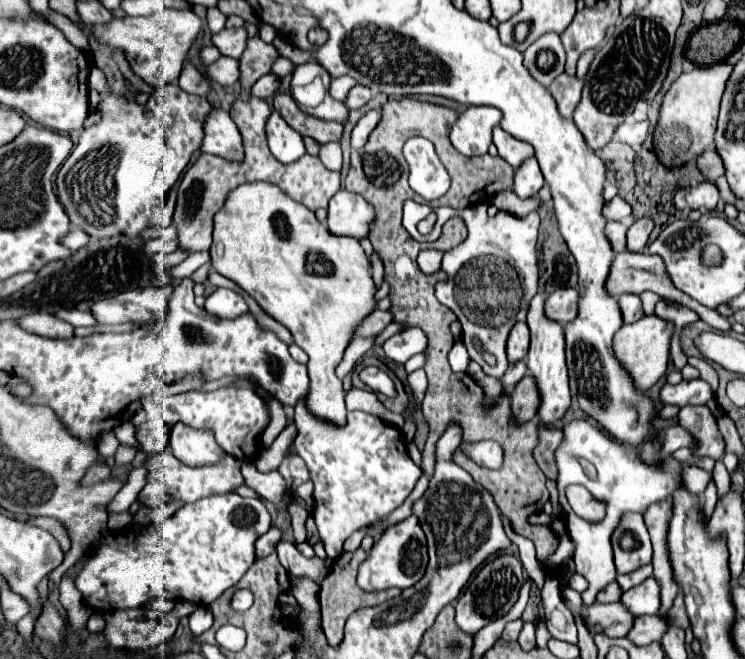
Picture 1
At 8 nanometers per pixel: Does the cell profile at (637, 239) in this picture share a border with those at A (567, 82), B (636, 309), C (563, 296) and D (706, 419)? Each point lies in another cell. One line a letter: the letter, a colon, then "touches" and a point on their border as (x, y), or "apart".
A: apart
B: apart
C: apart
D: apart

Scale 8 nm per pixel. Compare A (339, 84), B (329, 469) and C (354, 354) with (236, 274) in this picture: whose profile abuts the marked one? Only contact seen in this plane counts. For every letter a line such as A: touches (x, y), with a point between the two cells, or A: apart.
A: apart
B: touches (323, 418)
C: touches (342, 359)

